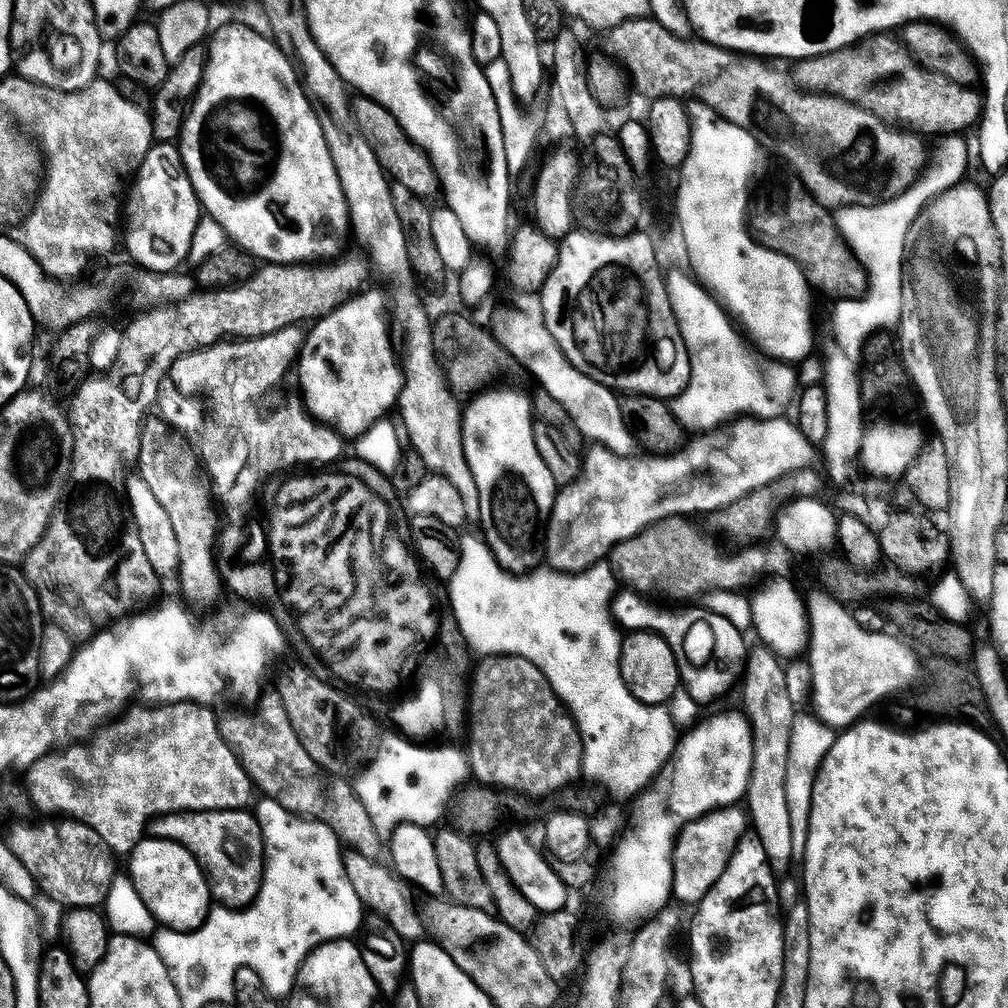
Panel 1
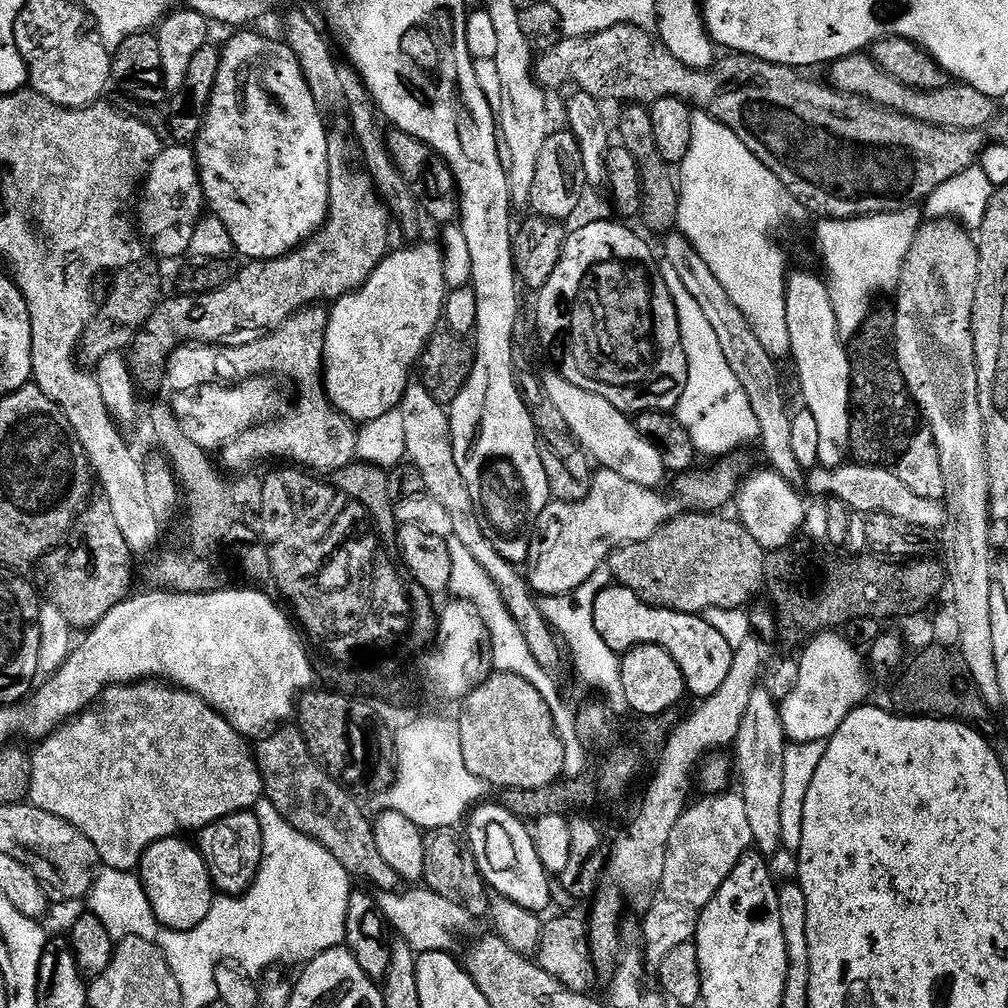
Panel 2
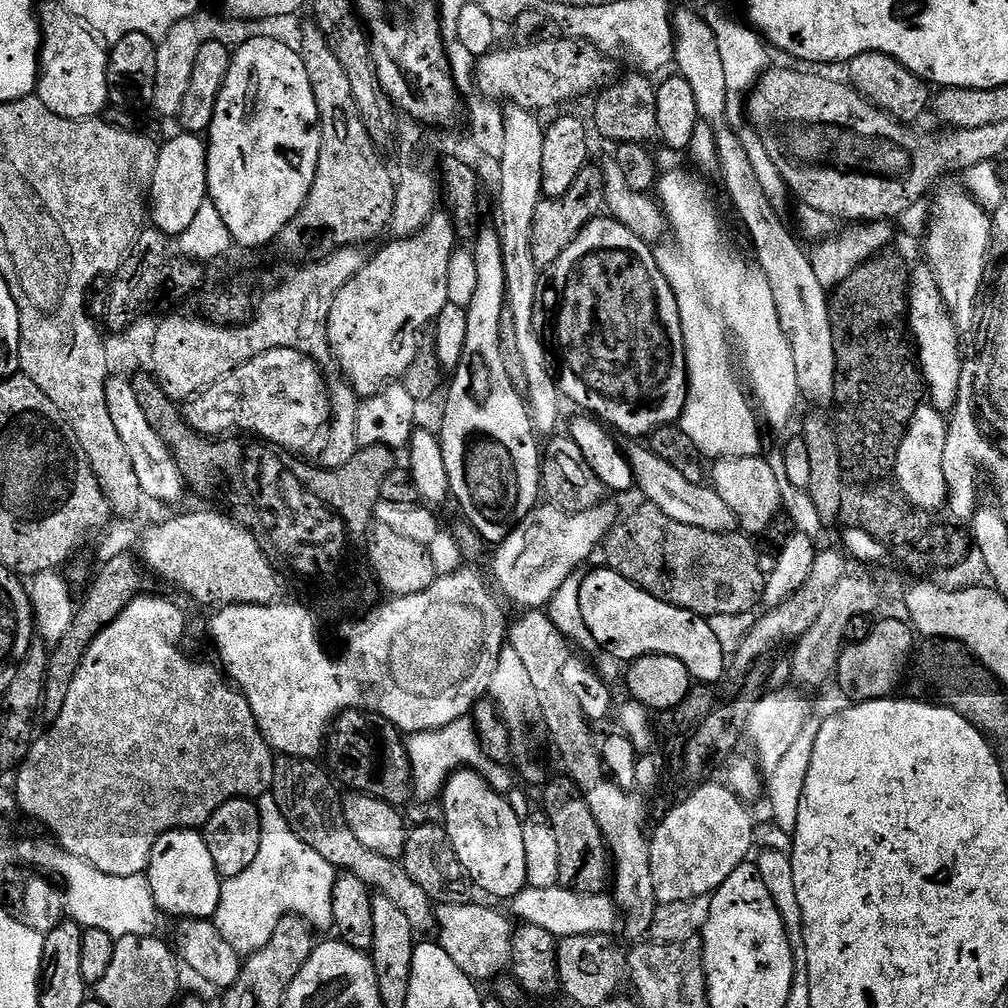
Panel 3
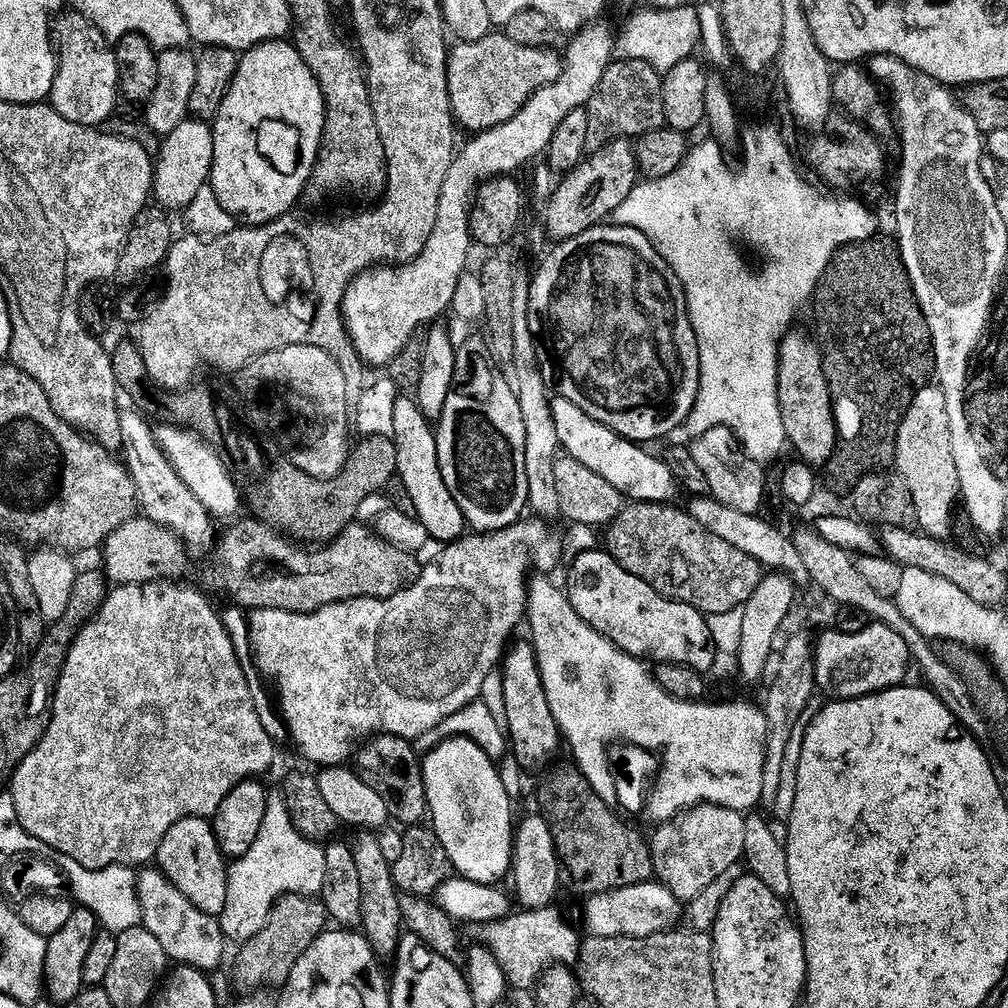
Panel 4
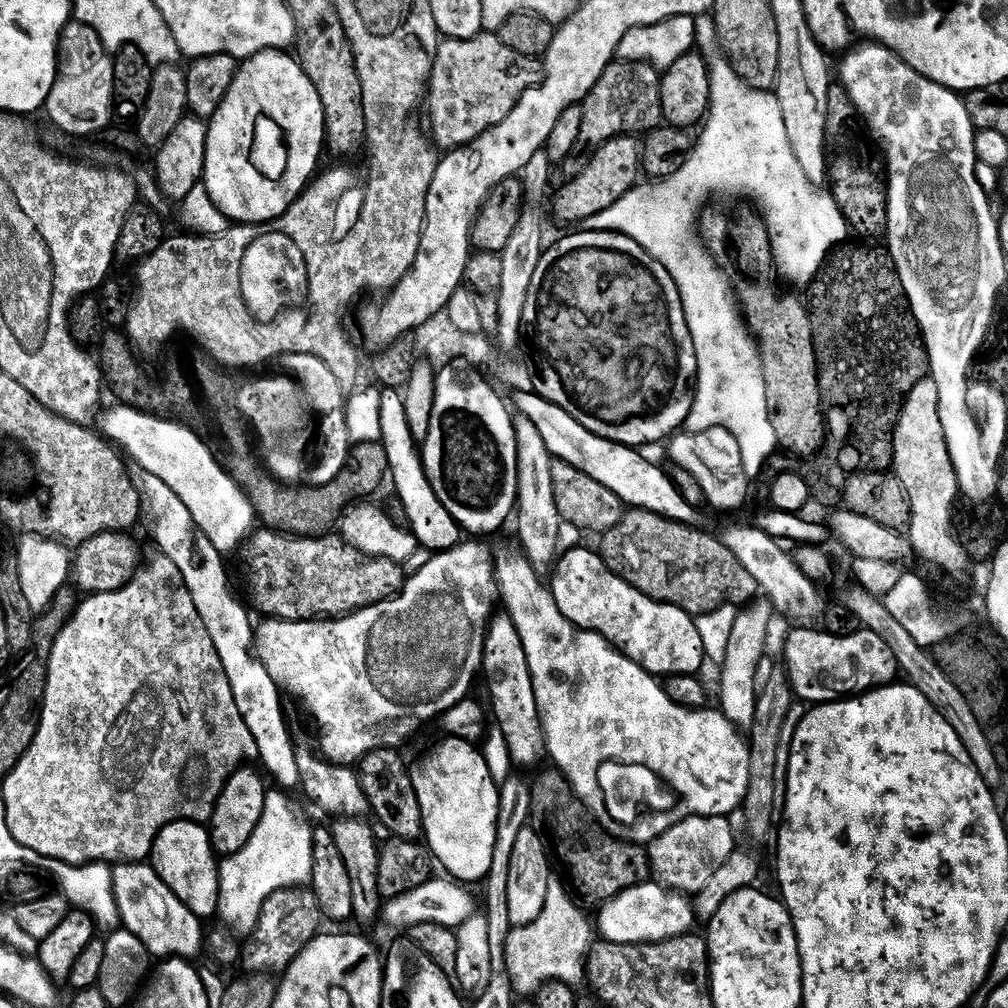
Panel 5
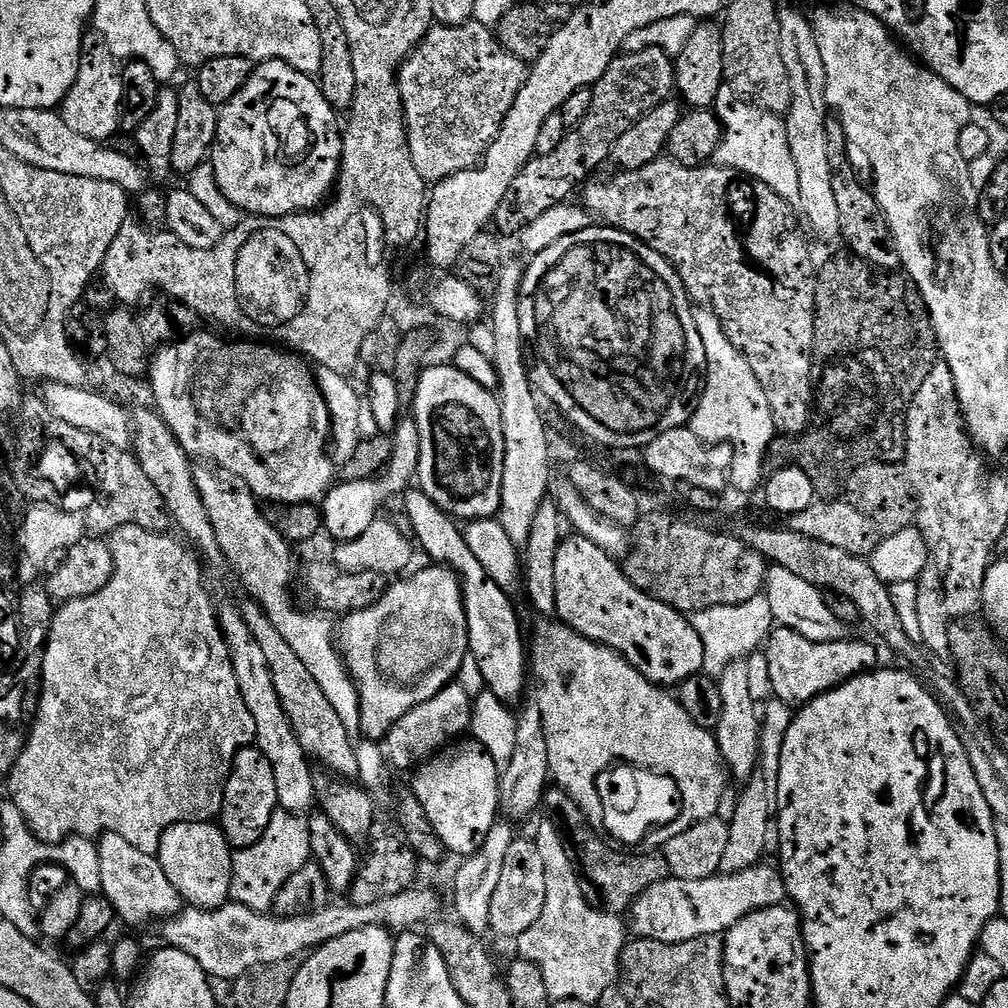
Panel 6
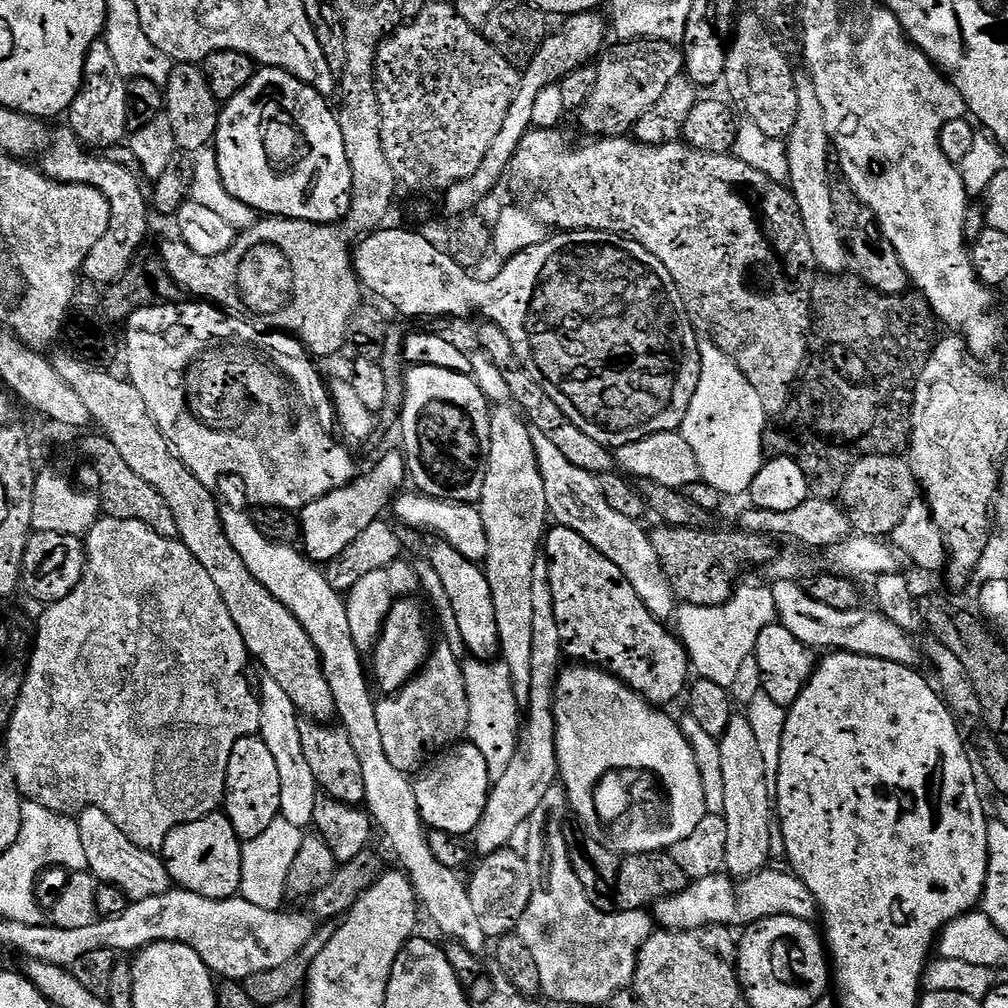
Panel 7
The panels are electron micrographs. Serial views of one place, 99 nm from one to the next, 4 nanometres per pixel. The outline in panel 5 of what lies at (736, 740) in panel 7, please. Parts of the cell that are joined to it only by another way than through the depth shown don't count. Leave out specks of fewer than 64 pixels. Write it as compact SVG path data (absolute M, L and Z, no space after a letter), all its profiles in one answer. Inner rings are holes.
M764 598L757 599L743 610L737 611L734 630L730 632L730 646L726 650L723 664L718 668L720 672L719 711L741 730L747 729L747 724L756 716L758 691L755 686L755 675L758 674L759 663L769 651L767 650L768 631L772 628L772 616L774 617L774 609Z

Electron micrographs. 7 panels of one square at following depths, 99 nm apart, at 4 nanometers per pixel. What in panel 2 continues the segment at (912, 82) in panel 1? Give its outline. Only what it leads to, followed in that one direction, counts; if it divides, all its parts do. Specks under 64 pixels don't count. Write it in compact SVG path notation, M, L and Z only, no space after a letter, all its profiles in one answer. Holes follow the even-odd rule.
M868 54L843 56L841 60L833 60L830 71L832 71L831 87L837 88L839 92L860 96L880 108L890 108L893 112L901 112L903 116L927 124L936 124L940 128L954 128L958 132L984 130L998 115L997 101L982 94L982 90L974 90L969 84L957 83L955 86L941 88L937 92L920 92L916 88L898 82L898 78L886 74Z

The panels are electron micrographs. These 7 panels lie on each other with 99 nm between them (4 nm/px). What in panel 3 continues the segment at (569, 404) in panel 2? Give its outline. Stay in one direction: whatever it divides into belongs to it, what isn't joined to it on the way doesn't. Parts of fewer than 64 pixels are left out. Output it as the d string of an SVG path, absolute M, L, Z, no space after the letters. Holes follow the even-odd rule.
M651 447L644 448L628 448L626 452L629 466L633 470L633 478L635 487L639 490L650 503L653 504L655 511L661 516L665 516L668 520L678 522L682 526L698 526L698 530L710 530L711 532L735 532L738 525L736 523L736 515L734 510L730 510L730 506L726 506L726 502L722 502L722 498L718 498L716 489L707 483L695 484L690 482L690 478L684 477L679 470L674 470L674 466L670 466L670 462L664 462L662 458L658 458L658 454L654 454Z

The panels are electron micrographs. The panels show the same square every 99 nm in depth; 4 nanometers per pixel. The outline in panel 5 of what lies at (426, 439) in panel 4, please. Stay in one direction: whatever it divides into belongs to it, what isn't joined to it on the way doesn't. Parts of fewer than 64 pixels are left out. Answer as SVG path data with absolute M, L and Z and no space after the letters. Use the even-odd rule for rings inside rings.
M386 388L382 390L381 432L382 443L386 447L389 458L390 480L396 483L396 492L400 495L401 502L404 503L404 512L408 515L409 522L407 521L407 523L410 525L410 531L424 546L440 544L443 540L450 539L452 532L448 528L457 527L457 517L454 515L453 509L442 499L441 493L434 490L434 486L424 473L424 462L416 437L410 430L403 393L399 389Z

